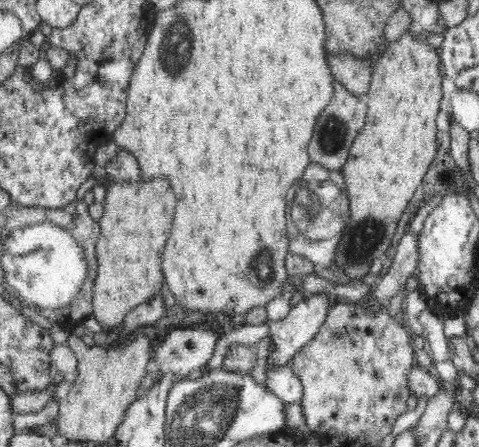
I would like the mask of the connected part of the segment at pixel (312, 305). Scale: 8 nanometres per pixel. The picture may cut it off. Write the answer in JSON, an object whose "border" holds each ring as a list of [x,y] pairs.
{"border":[[[313,293],[309,298],[296,298],[282,321],[269,321],[273,354],[268,361],[268,372],[273,367],[291,366],[291,358],[320,329],[329,308],[327,294]]]}

